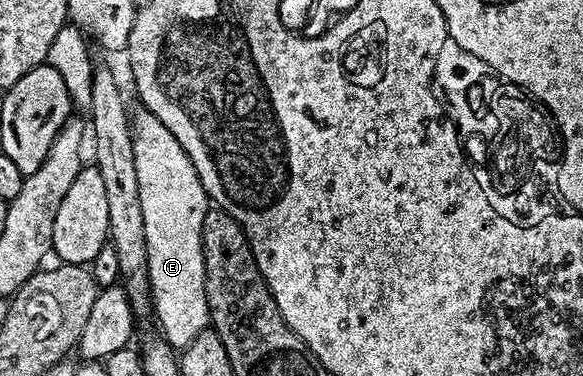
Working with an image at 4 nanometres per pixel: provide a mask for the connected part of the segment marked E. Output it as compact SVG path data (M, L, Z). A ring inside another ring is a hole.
M135 104L130 107L129 121L131 123L131 136L133 138L133 164L137 164L137 189L141 196L141 213L145 220L145 244L147 245L147 275L149 276L149 284L151 285L151 304L150 309L155 310L155 318L159 321L161 337L164 342L169 343L173 348L185 348L191 343L202 330L208 329L209 319L211 317L211 309L209 308L209 300L205 294L205 256L203 255L203 225L205 224L205 216L209 209L209 199L205 188L201 184L201 180L197 176L197 168L193 168L193 160L189 160L189 156L185 152L185 148L181 148L181 144L177 144L177 136L173 136L173 132L169 132L169 128L165 128L165 124L161 124L161 120L157 120L157 116L153 116L153 112L149 112L142 104Z

